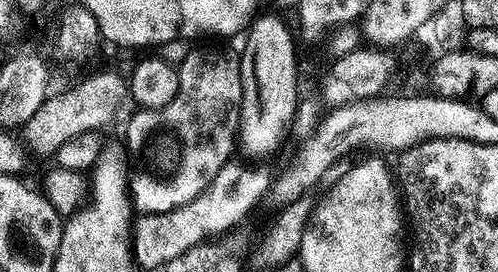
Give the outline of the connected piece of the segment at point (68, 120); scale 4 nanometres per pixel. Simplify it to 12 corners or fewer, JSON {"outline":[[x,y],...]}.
{"outline":[[102,69],[47,96],[25,142],[57,154],[97,133],[128,101],[128,81]]}

